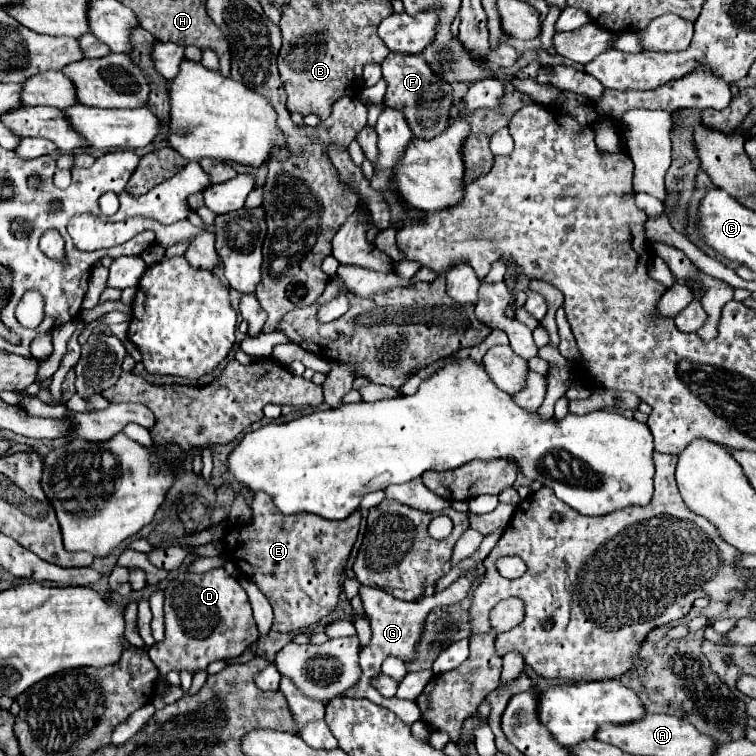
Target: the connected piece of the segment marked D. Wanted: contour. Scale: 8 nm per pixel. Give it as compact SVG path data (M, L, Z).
M222 567L208 573L180 573L164 591L166 639L148 649L150 659L166 677L170 671L202 671L212 661L242 655L258 639L246 591Z

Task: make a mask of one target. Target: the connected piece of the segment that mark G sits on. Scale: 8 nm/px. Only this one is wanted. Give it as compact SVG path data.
M480 563L474 571L470 571L468 575L460 577L456 583L452 583L448 589L432 595L432 597L422 597L420 601L408 602L400 601L396 597L392 597L390 593L382 591L382 589L374 589L374 587L360 587L360 599L362 599L362 605L364 605L364 611L368 615L370 622L370 629L372 629L372 639L366 647L360 649L360 669L362 669L362 675L360 675L360 681L350 687L344 695L340 697L350 697L350 699L370 699L377 705L382 705L386 709L390 709L392 713L396 713L406 725L412 725L420 719L420 709L415 701L401 700L396 697L384 698L380 693L370 685L370 679L376 677L380 673L380 667L384 663L386 657L398 657L402 659L404 663L410 663L416 655L416 649L418 649L418 643L420 643L420 637L422 637L422 631L424 631L424 621L428 617L428 613L436 607L436 605L452 605L452 603L460 603L466 593L468 593L468 587L470 583L474 581L474 577L480 577L484 575L484 563Z

